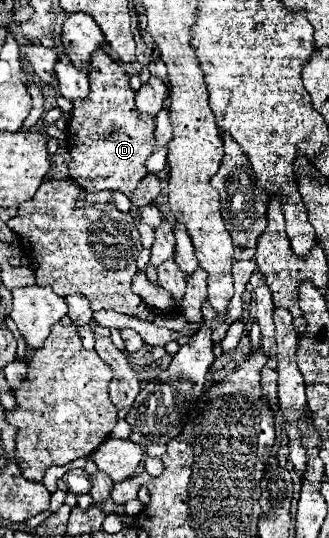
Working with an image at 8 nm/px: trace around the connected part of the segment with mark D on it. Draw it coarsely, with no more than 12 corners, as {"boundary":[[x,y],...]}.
{"boundary":[[92,53],[72,101],[70,179],[130,195],[146,177],[154,117],[128,75]]}

